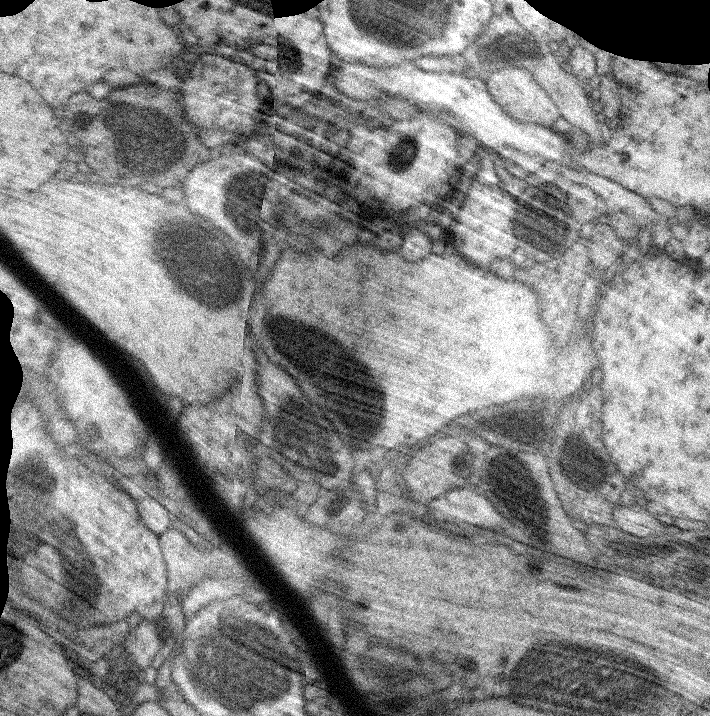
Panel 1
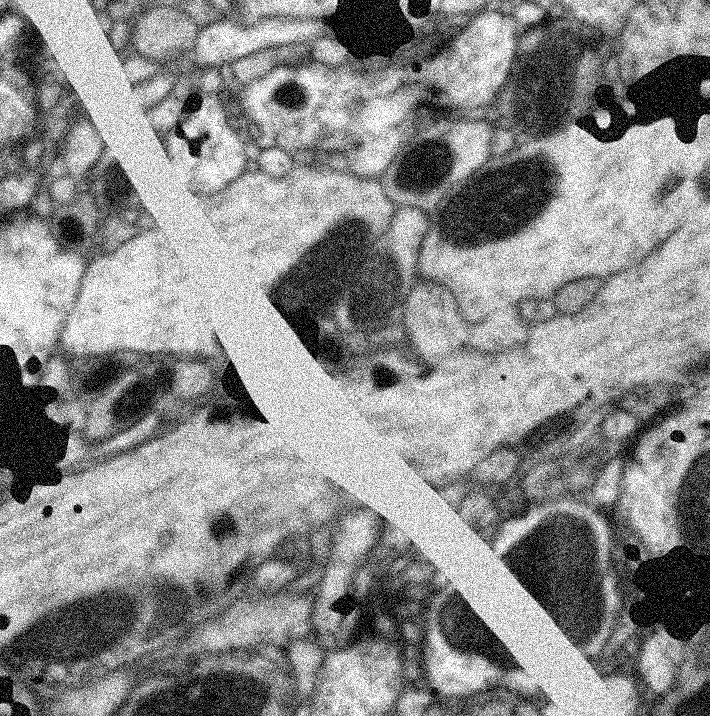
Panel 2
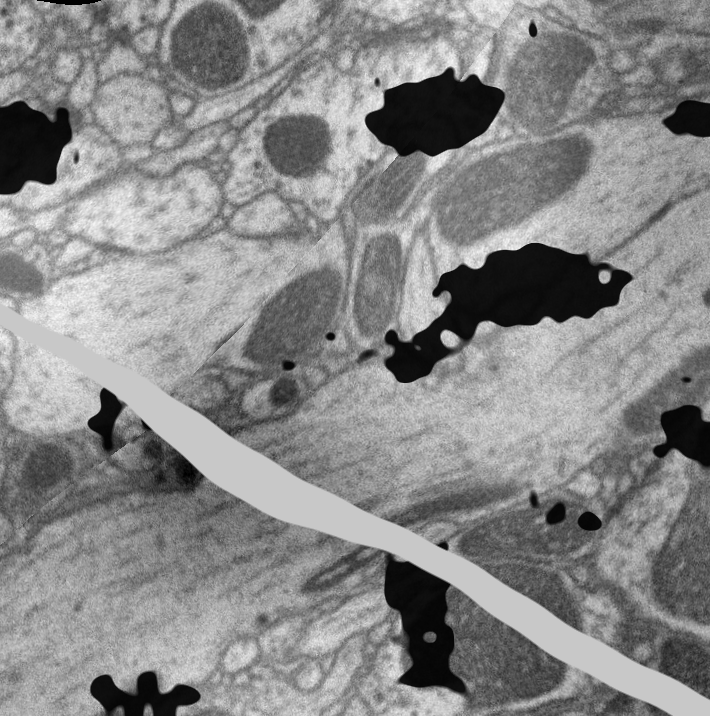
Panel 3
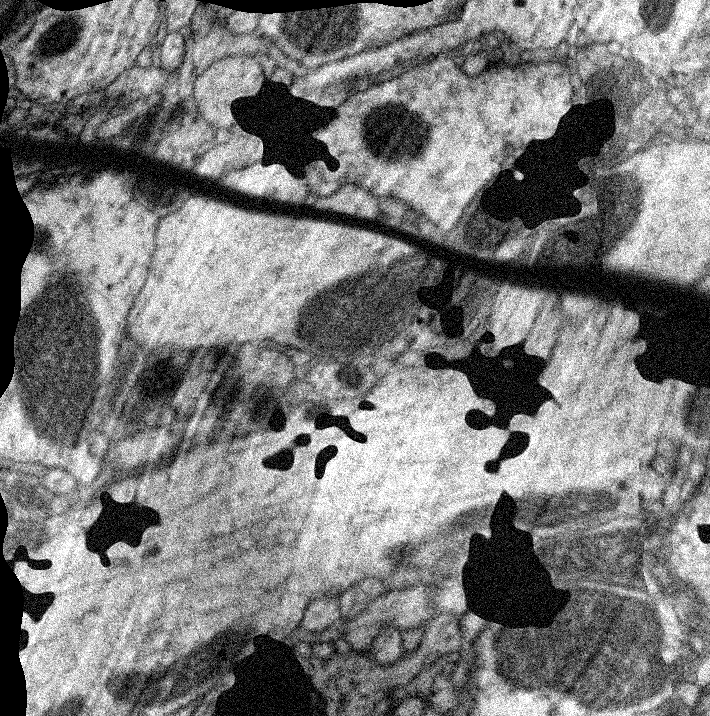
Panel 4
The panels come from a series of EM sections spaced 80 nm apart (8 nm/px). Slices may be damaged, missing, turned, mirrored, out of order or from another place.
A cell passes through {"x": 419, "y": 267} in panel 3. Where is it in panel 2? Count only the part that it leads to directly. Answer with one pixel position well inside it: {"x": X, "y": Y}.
{"x": 441, "y": 337}

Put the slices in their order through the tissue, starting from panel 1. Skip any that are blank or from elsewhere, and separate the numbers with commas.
1, 2, 4, 3

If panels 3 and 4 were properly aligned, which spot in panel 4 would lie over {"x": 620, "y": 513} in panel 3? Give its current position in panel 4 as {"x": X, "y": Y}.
{"x": 690, "y": 516}

